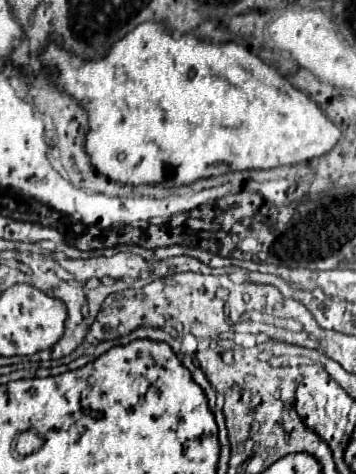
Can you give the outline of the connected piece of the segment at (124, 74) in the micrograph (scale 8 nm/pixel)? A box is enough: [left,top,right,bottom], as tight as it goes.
[40,23,340,187]

